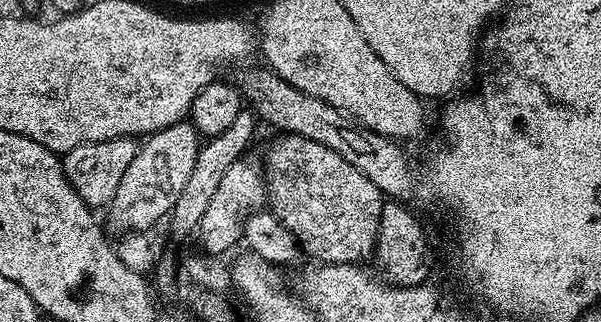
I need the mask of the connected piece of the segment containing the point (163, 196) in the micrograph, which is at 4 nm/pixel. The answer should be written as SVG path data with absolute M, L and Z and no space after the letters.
M189 120L177 122L149 135L139 145L136 156L132 156L132 164L128 164L128 169L116 188L116 194L106 208L107 231L116 232L115 235L118 236L124 233L146 232L149 231L149 226L156 225L160 220L162 222L179 199L180 192L195 167L199 147L198 129Z

